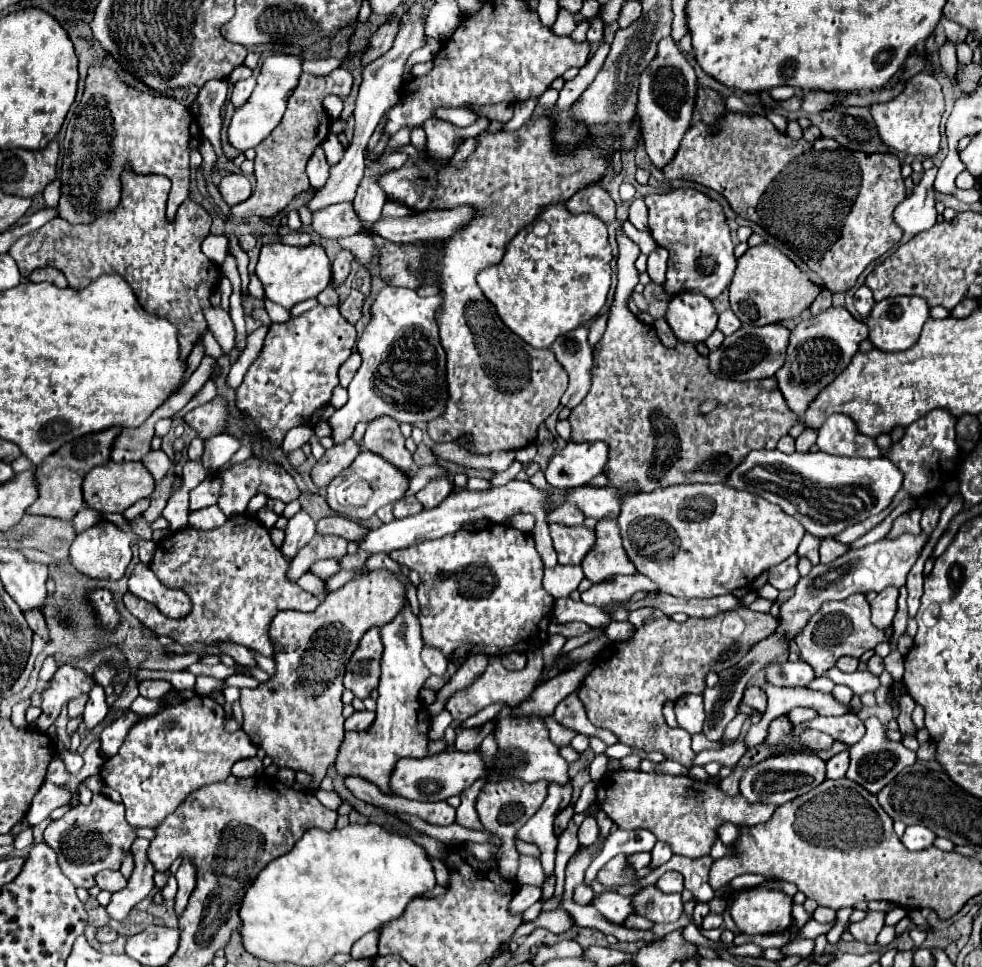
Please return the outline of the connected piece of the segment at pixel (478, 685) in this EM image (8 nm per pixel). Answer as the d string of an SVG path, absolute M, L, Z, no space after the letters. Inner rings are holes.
M534 649L534 653L528 659L528 665L524 669L520 669L520 671L508 671L508 669L502 667L500 657L490 657L490 665L488 665L486 673L478 681L474 681L474 685L470 685L470 687L458 691L454 697L450 697L450 701L446 701L446 709L452 713L454 721L458 721L458 723L466 721L468 717L476 715L484 707L494 705L494 703L510 705L510 707L516 709L526 699L530 699L530 695L536 689L536 681L542 675L542 671L544 671L544 663L542 663L542 651L540 649Z

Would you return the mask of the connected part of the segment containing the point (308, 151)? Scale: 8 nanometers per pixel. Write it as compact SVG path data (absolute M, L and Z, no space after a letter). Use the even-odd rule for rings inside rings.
M338 67L334 69L330 75L326 77L314 77L308 73L302 73L299 78L298 85L288 99L288 107L286 113L280 121L280 125L256 147L256 189L254 193L240 205L232 207L232 219L246 219L252 215L258 217L276 217L294 195L304 193L310 189L310 181L306 175L306 163L314 151L314 147L318 147L326 135L328 135L328 127L330 127L330 117L326 113L326 109L322 107L322 99L324 95L335 94L345 99L350 93L352 87L352 75Z

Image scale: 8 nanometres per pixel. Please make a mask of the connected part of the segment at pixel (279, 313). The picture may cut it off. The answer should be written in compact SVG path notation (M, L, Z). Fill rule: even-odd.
M266 299L266 311L268 311L272 323L284 323L284 321L290 319L290 311L288 311L288 309L276 305L276 303L272 303L272 301L268 301L268 299Z

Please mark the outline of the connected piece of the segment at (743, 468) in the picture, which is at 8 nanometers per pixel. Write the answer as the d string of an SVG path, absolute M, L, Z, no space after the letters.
M774 449L750 451L722 483L780 505L788 515L796 517L810 535L824 539L886 509L902 487L902 473L888 459L850 459L822 451L796 451L786 455Z

